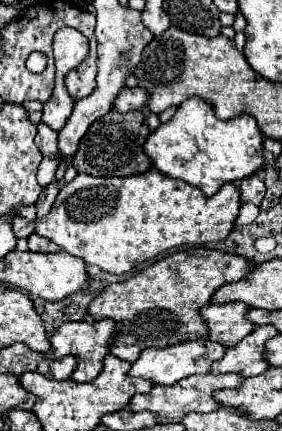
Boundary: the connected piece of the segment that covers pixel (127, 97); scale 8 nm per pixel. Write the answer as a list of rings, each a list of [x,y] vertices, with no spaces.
[[[124,87],[124,91],[120,91],[120,95],[116,97],[116,103],[112,103],[112,111],[118,113],[128,113],[128,111],[136,111],[136,109],[144,109],[144,103],[148,99],[148,93],[134,87],[128,89]]]

